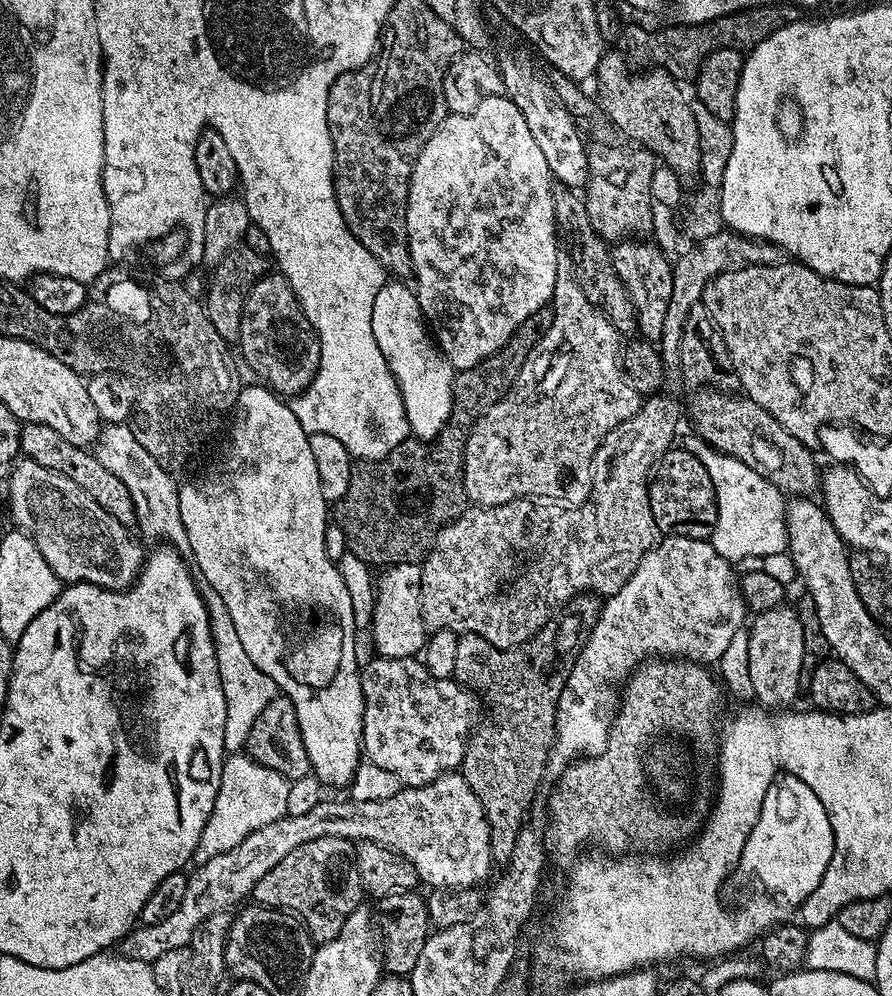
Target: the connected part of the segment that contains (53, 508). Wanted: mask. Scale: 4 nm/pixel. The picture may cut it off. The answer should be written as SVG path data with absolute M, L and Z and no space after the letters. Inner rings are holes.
M21 459L12 470L8 500L12 503L15 527L32 537L62 582L97 584L117 590L127 590L136 583L146 563L146 552L140 549L141 541L128 533L131 531L125 524L106 514L82 486L74 486L70 478L62 478L62 474L54 474L54 470L38 466L38 462Z

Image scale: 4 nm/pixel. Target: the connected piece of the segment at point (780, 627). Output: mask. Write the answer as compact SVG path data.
M781 606L774 610L755 613L752 628L747 629L750 642L750 684L753 699L769 710L789 707L799 690L805 675L806 653L802 642L802 622L796 616L795 607Z

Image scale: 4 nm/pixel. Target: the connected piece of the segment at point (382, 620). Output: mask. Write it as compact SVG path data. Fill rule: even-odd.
M412 563L389 565L377 583L370 637L377 655L417 657L427 644L428 631L421 612L421 567Z

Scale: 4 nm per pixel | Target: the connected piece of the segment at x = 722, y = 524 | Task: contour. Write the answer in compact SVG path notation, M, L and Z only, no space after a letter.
M696 438L690 451L706 466L712 484L716 487L718 522L710 537L714 550L730 562L756 560L759 556L776 556L787 553L788 527L784 517L785 493L779 492L758 470L750 470L739 455L721 452L706 441Z

